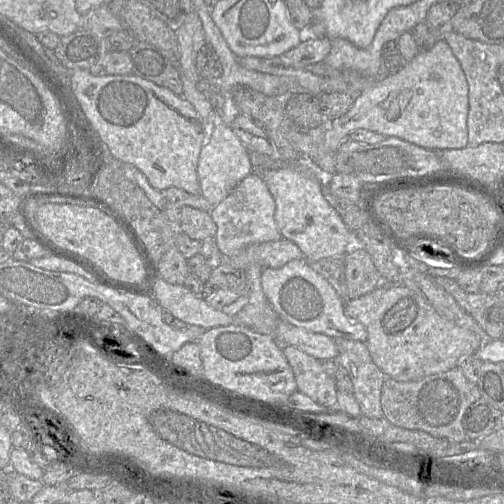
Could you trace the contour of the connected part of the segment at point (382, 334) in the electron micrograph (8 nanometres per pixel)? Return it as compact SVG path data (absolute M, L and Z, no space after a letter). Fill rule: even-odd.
M382 282L373 291L347 301L345 314L364 325L372 360L387 378L396 381L417 381L446 372L483 346L478 335L442 317L421 293L402 284Z

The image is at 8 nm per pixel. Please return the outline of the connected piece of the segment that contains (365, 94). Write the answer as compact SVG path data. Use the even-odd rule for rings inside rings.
M444 40L420 52L398 72L378 79L354 98L353 106L324 127L324 142L332 152L357 129L394 136L431 149L461 149L468 145L469 88L465 74Z

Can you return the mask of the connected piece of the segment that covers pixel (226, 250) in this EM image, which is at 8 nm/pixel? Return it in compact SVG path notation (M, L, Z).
M254 172L218 205L213 206L210 215L217 226L213 241L224 259L234 256L248 245L280 240L282 236L275 222L275 208L275 200L262 175Z

